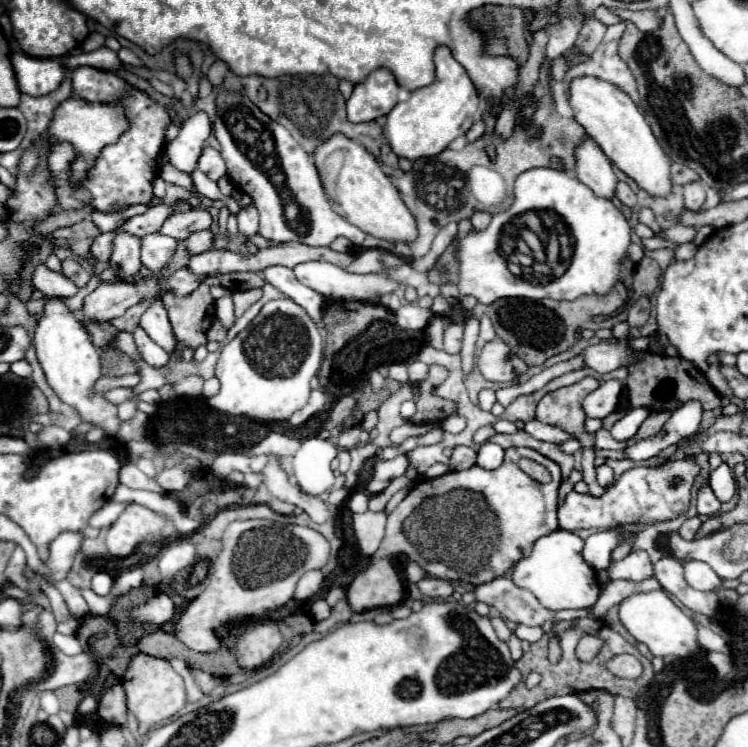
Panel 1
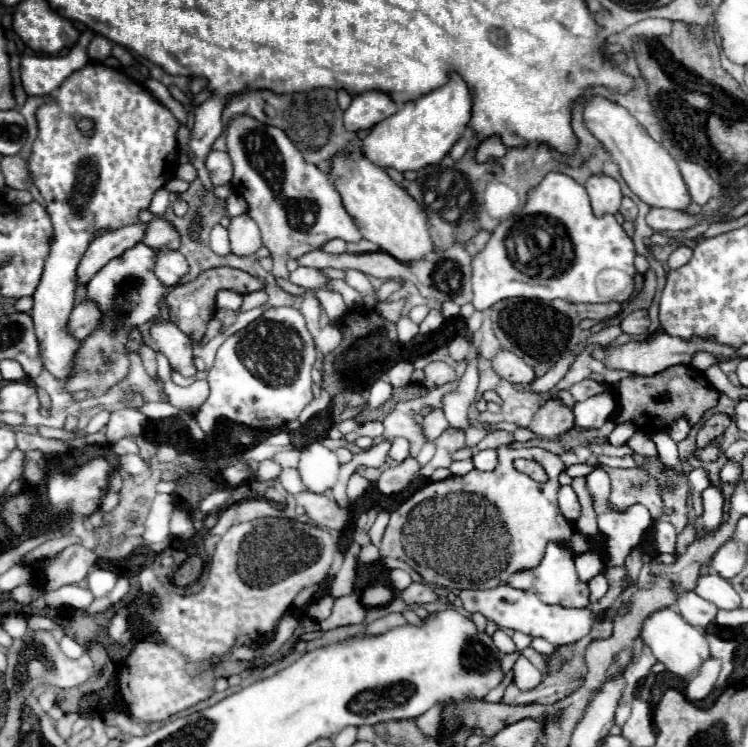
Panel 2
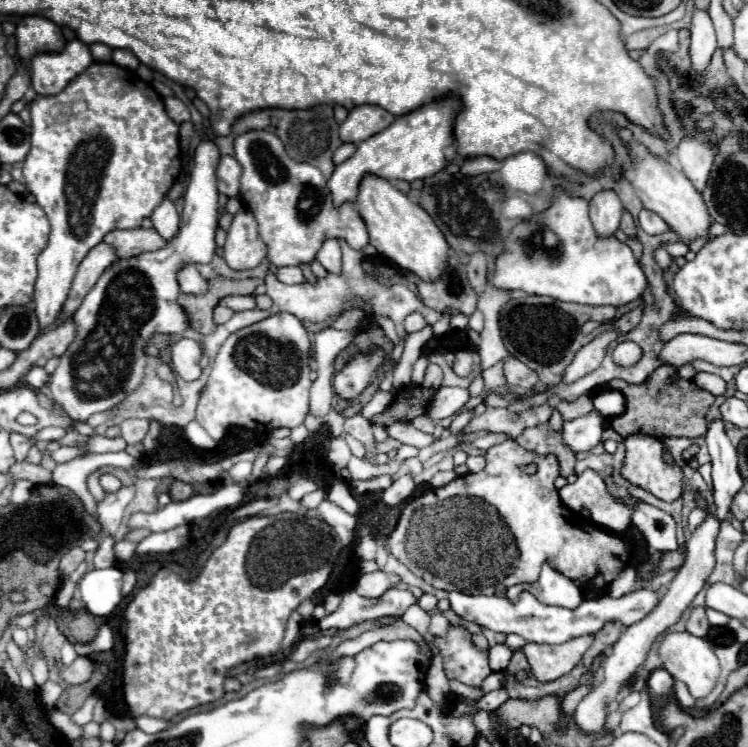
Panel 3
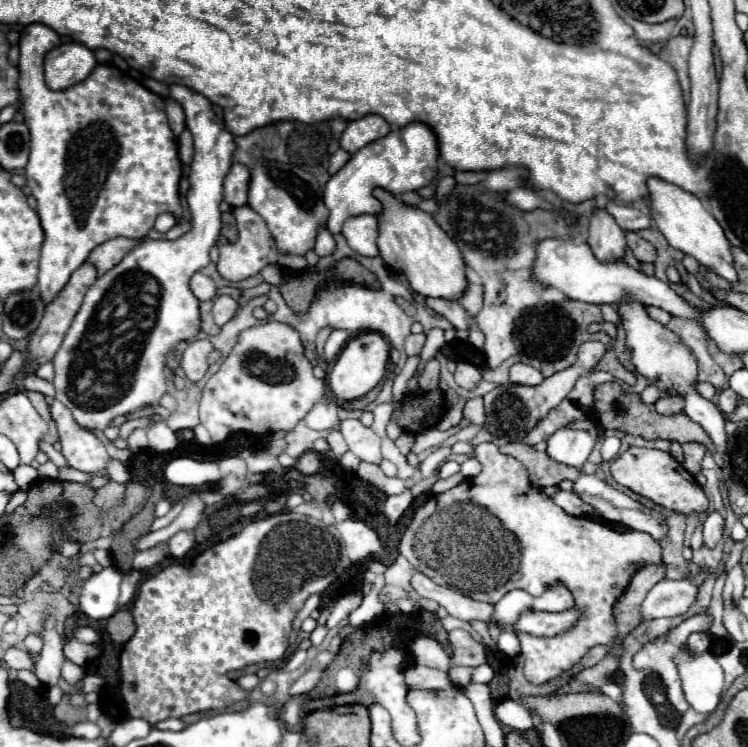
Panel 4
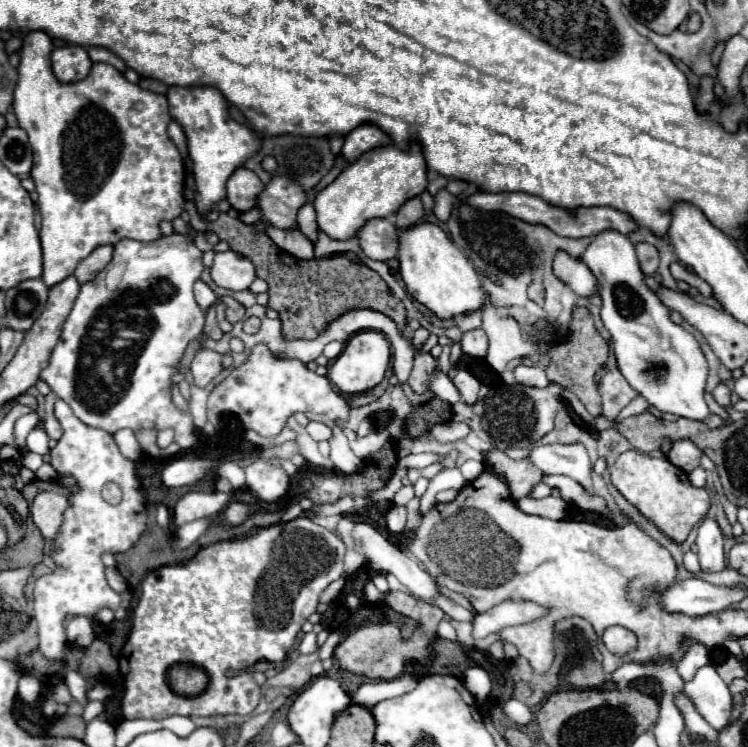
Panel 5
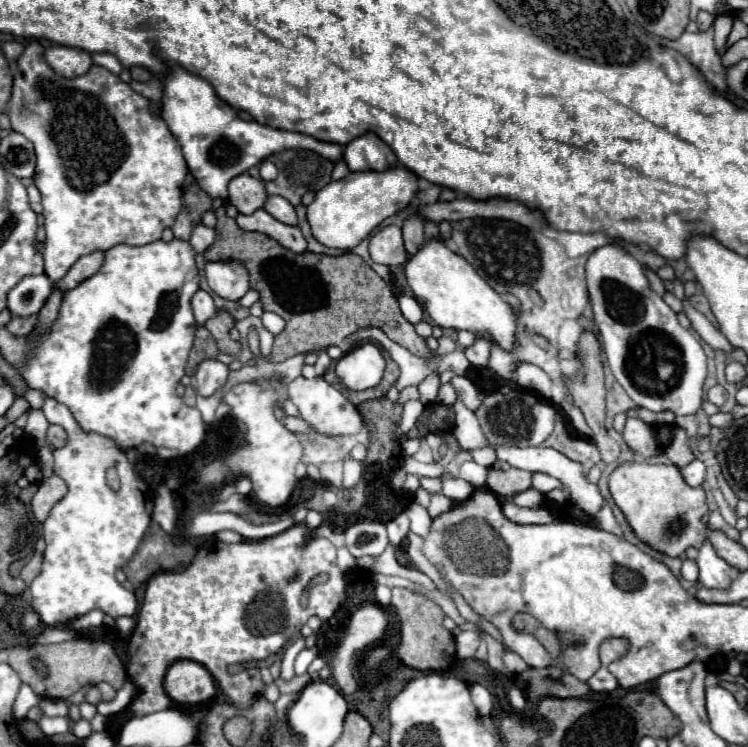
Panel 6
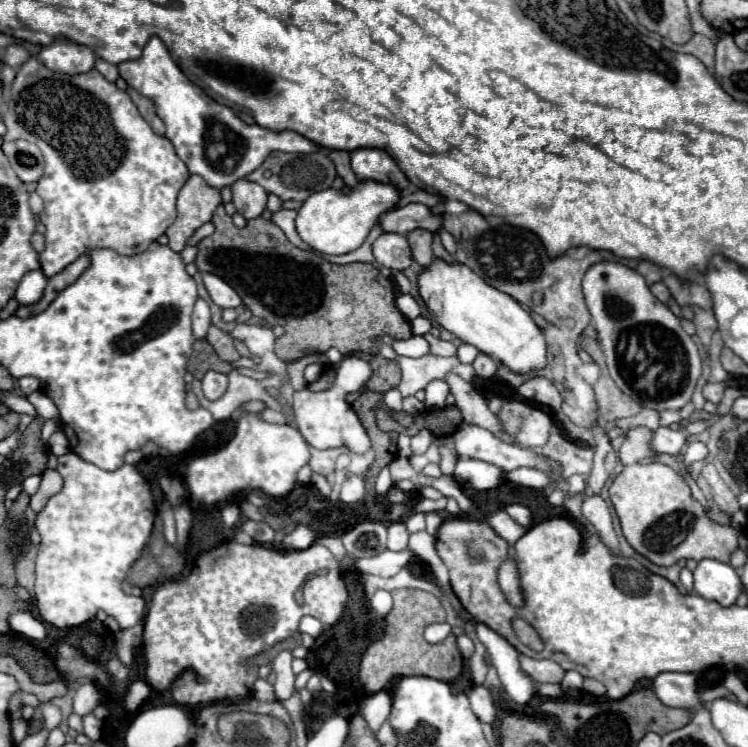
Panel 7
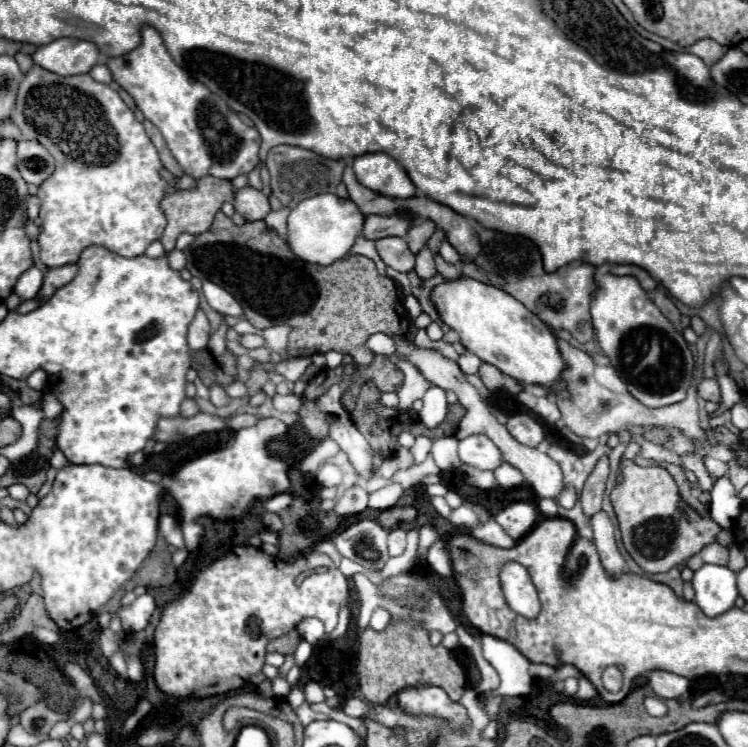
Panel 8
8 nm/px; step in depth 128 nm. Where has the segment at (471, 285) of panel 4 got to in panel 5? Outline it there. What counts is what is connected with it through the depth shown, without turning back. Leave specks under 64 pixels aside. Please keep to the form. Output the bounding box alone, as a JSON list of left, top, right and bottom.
[456,310,482,332]

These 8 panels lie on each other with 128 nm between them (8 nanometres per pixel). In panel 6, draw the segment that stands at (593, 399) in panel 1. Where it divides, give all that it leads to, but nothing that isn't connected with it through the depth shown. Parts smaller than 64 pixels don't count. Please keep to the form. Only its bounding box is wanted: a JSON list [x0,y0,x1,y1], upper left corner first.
[496,446,602,514]

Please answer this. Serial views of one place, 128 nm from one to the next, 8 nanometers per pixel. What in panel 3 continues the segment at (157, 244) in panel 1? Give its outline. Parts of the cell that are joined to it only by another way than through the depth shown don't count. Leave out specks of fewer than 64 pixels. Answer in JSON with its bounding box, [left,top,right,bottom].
[178,264,208,294]

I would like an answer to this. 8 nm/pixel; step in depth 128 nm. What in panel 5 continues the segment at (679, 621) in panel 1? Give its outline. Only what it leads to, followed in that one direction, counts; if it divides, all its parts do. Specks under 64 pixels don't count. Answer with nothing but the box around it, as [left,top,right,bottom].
[684,664,732,730]

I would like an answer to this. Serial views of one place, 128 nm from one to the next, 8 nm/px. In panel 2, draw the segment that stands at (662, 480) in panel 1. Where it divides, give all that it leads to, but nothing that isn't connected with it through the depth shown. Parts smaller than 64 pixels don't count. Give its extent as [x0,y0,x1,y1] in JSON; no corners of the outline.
[558,486,580,522]

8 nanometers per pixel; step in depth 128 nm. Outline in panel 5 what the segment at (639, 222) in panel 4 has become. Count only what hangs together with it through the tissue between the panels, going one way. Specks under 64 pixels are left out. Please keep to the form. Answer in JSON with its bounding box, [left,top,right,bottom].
[468,192,638,238]

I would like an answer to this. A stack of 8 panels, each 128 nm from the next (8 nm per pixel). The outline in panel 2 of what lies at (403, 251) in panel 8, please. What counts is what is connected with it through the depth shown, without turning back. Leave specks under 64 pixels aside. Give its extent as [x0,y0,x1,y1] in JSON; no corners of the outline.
[226,114,362,279]

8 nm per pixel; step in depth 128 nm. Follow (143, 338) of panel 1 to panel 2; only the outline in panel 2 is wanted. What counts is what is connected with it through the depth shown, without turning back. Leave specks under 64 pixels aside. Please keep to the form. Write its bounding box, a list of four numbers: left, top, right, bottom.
[156,352,172,384]

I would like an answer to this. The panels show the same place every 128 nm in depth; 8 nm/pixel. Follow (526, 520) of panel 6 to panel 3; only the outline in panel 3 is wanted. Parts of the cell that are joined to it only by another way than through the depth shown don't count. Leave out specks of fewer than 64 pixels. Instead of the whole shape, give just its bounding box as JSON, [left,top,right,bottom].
[560,470,632,532]

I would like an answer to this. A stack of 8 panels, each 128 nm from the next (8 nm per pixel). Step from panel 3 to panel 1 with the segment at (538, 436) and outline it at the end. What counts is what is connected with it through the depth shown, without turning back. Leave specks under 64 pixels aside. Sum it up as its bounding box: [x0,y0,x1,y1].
[536,376,604,496]

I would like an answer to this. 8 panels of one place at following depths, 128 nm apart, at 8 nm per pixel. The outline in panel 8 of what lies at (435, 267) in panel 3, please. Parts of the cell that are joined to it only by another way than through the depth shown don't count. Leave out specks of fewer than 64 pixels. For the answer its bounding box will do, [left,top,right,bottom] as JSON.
[430,276,564,386]

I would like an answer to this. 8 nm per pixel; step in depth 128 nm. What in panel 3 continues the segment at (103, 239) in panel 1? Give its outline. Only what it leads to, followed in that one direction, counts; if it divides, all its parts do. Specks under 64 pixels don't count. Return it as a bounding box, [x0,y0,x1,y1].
[62,242,118,318]

